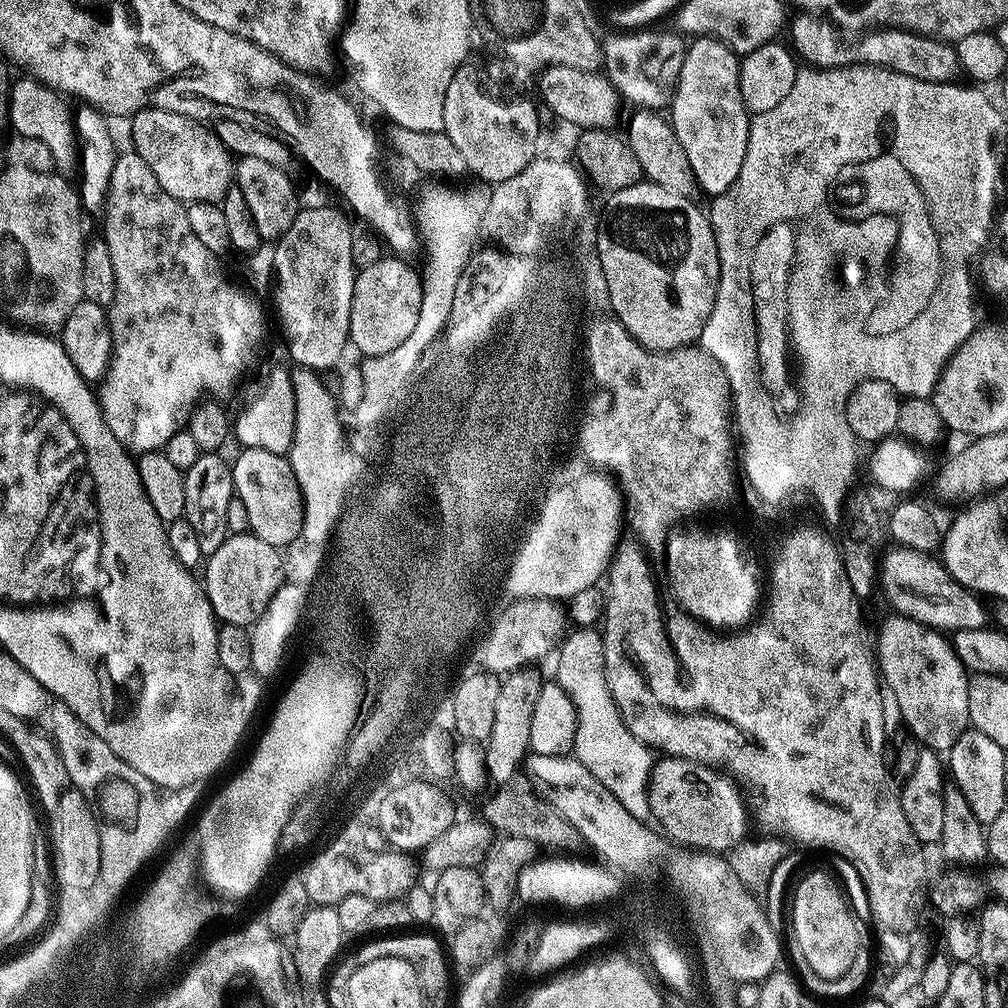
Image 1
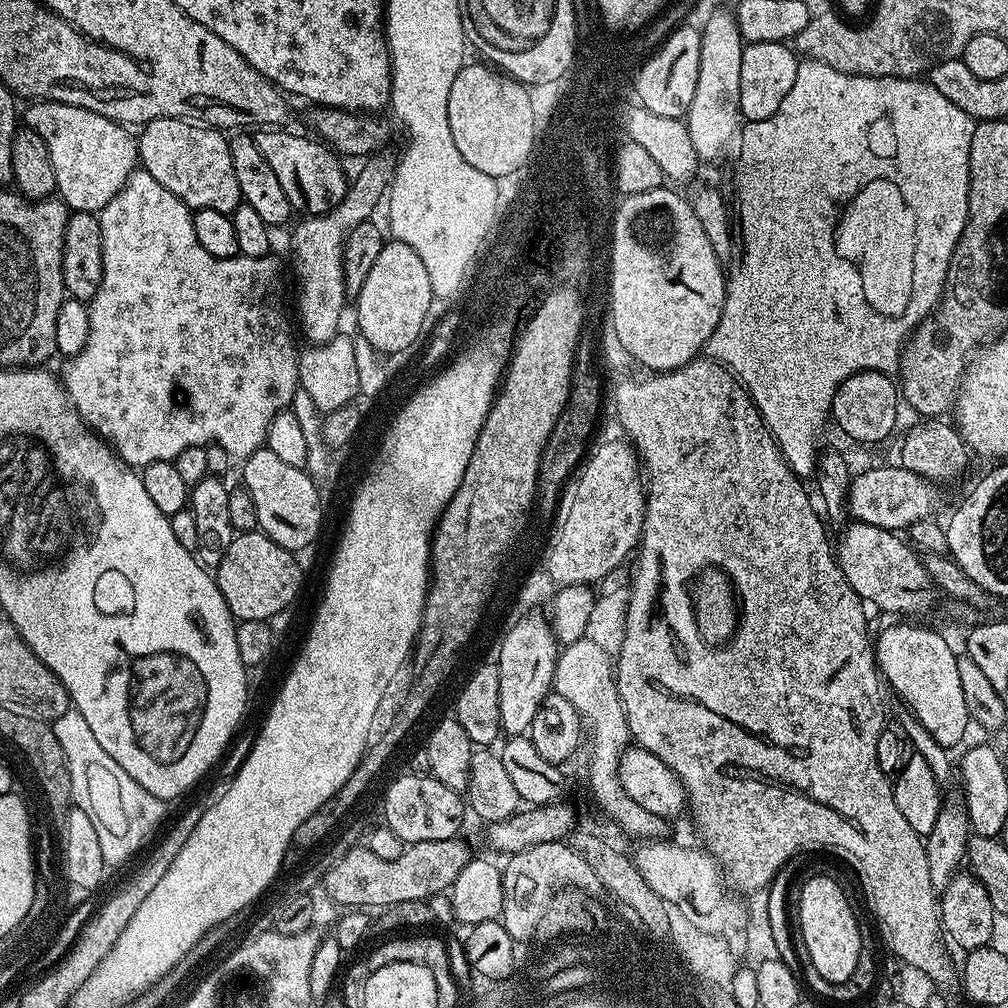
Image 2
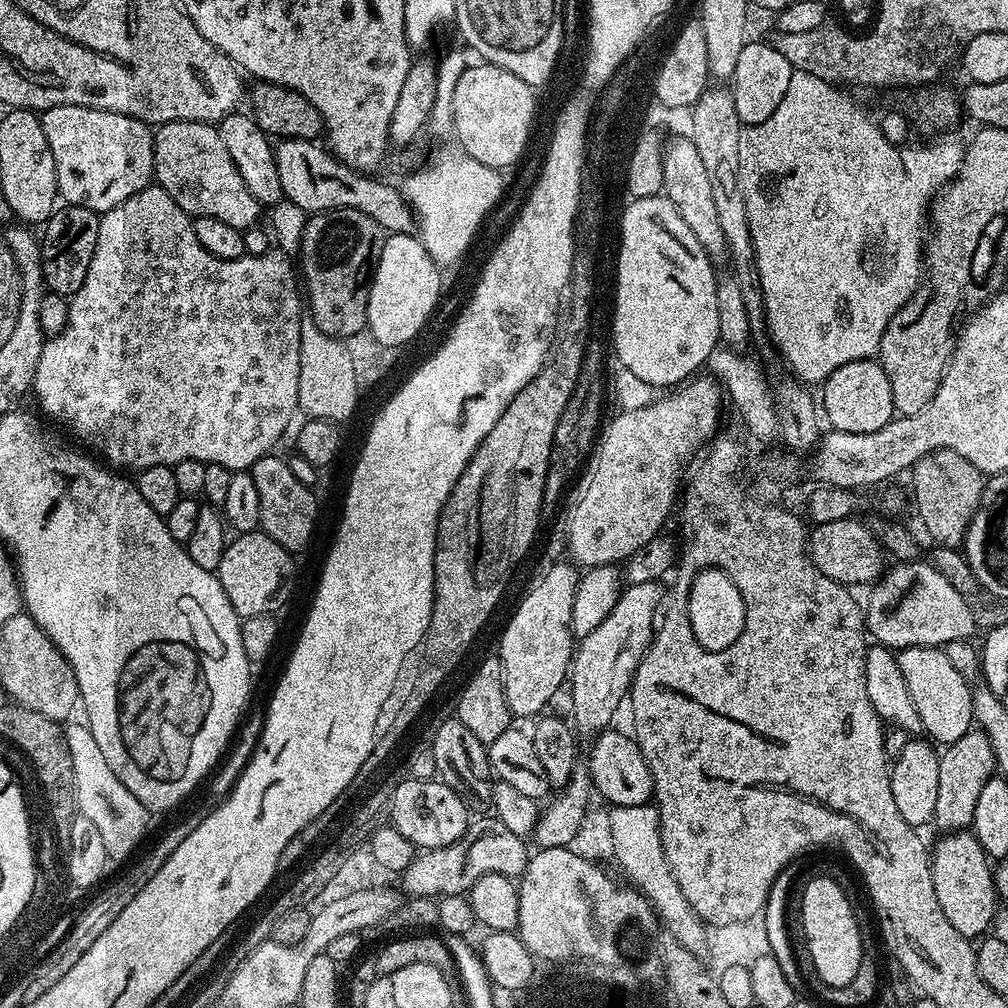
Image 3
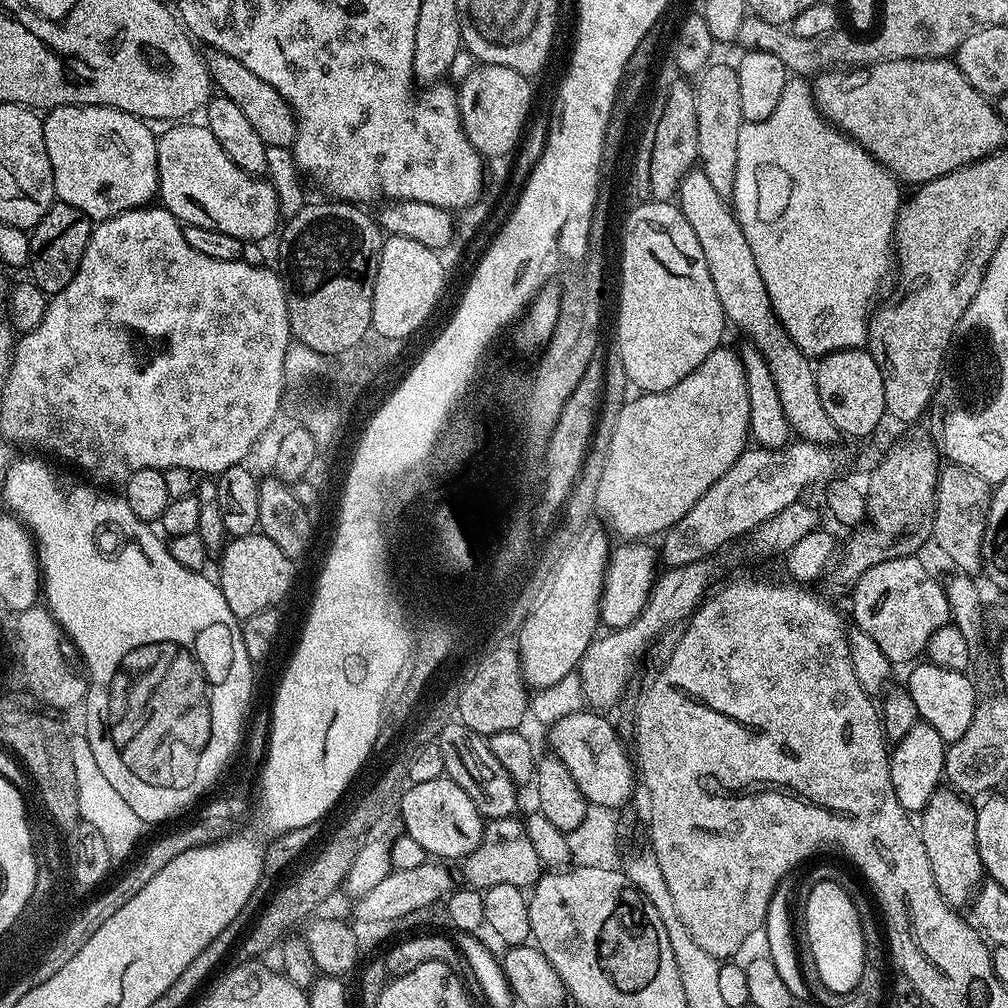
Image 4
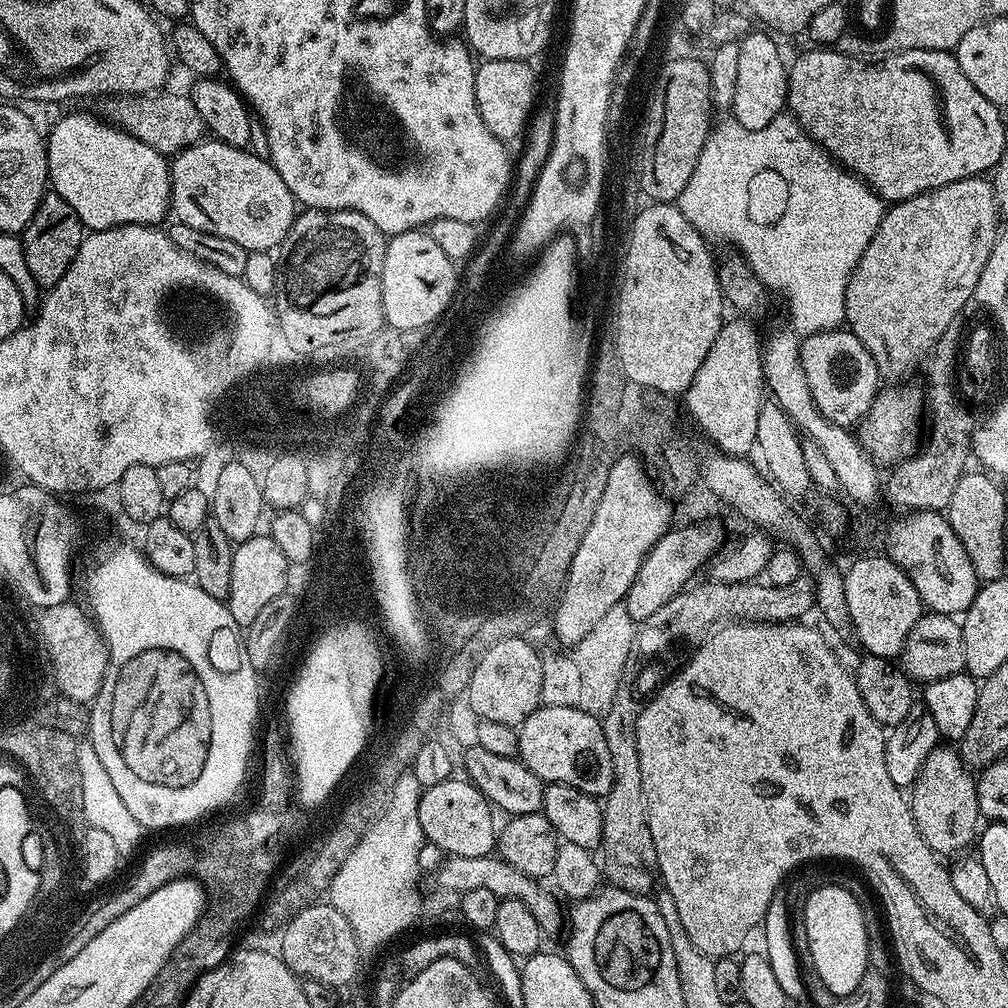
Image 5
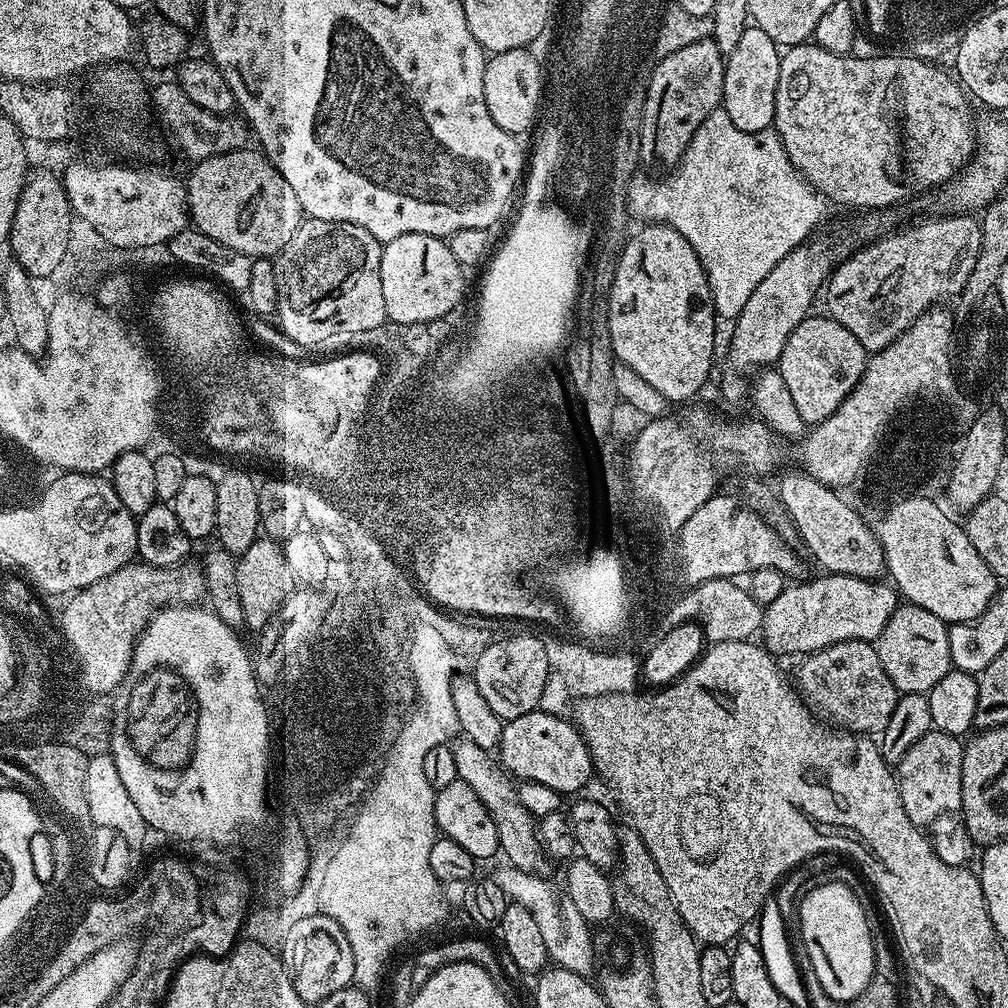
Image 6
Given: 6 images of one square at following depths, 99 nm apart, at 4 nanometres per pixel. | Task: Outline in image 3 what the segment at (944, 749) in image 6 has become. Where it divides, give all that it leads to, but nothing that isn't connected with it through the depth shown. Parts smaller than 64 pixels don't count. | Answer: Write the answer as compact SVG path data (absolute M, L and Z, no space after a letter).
M955 831L939 838L941 840L930 848L932 881L934 894L938 894L938 906L942 906L946 922L950 922L958 934L969 938L983 937L993 927L993 919L998 913L994 868L990 857L984 853L971 831Z

